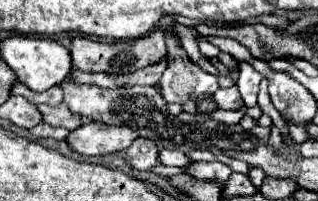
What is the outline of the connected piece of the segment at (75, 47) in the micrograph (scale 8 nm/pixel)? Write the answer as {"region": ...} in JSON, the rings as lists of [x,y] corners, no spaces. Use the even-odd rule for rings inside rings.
{"region":[[[156,29],[148,37],[140,37],[136,41],[116,41],[116,43],[100,43],[92,41],[88,37],[74,37],[70,45],[72,65],[80,71],[104,71],[104,73],[132,73],[138,69],[144,69],[148,65],[154,65],[156,61],[166,57],[164,47],[164,31]]]}

